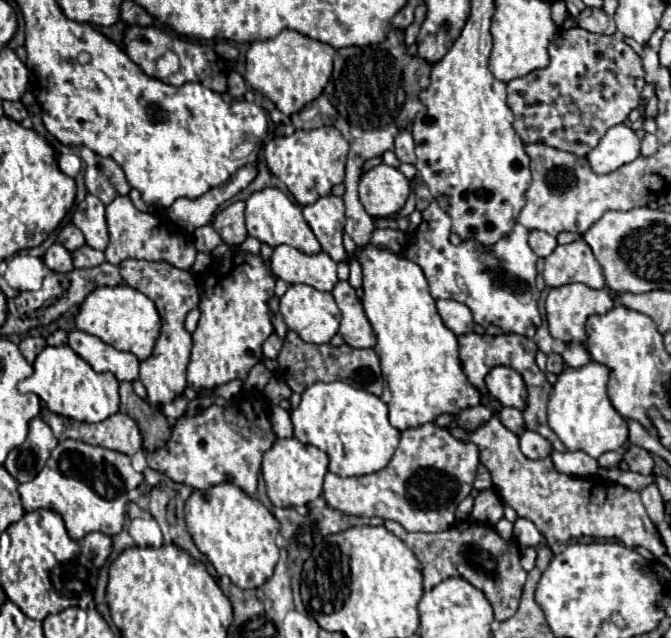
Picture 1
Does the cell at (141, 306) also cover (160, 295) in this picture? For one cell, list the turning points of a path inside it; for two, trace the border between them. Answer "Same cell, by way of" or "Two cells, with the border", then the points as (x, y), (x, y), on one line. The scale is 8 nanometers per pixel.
Two cells, with the border (124, 282), (149, 297), (155, 304), (161, 318), (160, 335), (157, 337), (153, 352), (147, 359), (140, 361)

